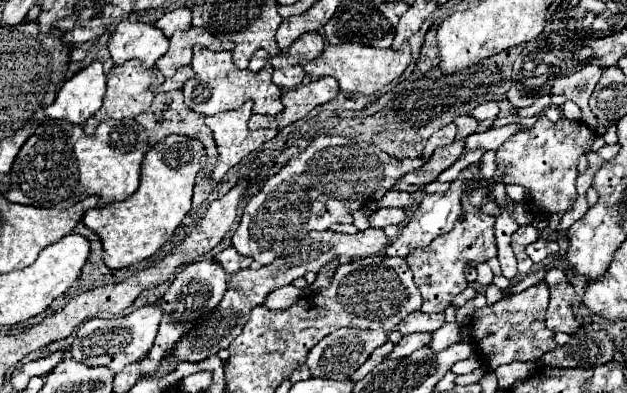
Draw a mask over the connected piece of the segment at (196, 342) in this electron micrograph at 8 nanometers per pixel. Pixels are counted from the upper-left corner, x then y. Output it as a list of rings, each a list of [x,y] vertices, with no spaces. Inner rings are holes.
[[[382,229],[358,231],[356,235],[334,233],[334,231],[310,231],[304,239],[298,241],[298,245],[288,247],[270,265],[260,267],[258,271],[242,269],[242,271],[234,273],[228,283],[224,299],[218,303],[218,309],[214,309],[214,313],[208,313],[202,325],[190,329],[190,333],[186,333],[186,337],[182,337],[182,341],[178,341],[178,345],[174,345],[174,353],[170,353],[170,357],[166,357],[166,359],[198,363],[198,361],[208,359],[210,355],[216,355],[218,351],[226,349],[230,345],[230,341],[234,341],[234,337],[238,337],[242,333],[242,329],[250,317],[250,309],[262,305],[262,301],[266,301],[266,293],[272,293],[274,289],[278,289],[282,285],[290,285],[294,279],[304,277],[306,271],[318,271],[322,265],[326,265],[326,261],[330,261],[334,257],[342,257],[342,255],[352,257],[352,259],[374,257],[386,247],[386,243],[388,243],[388,237],[384,235]]]

